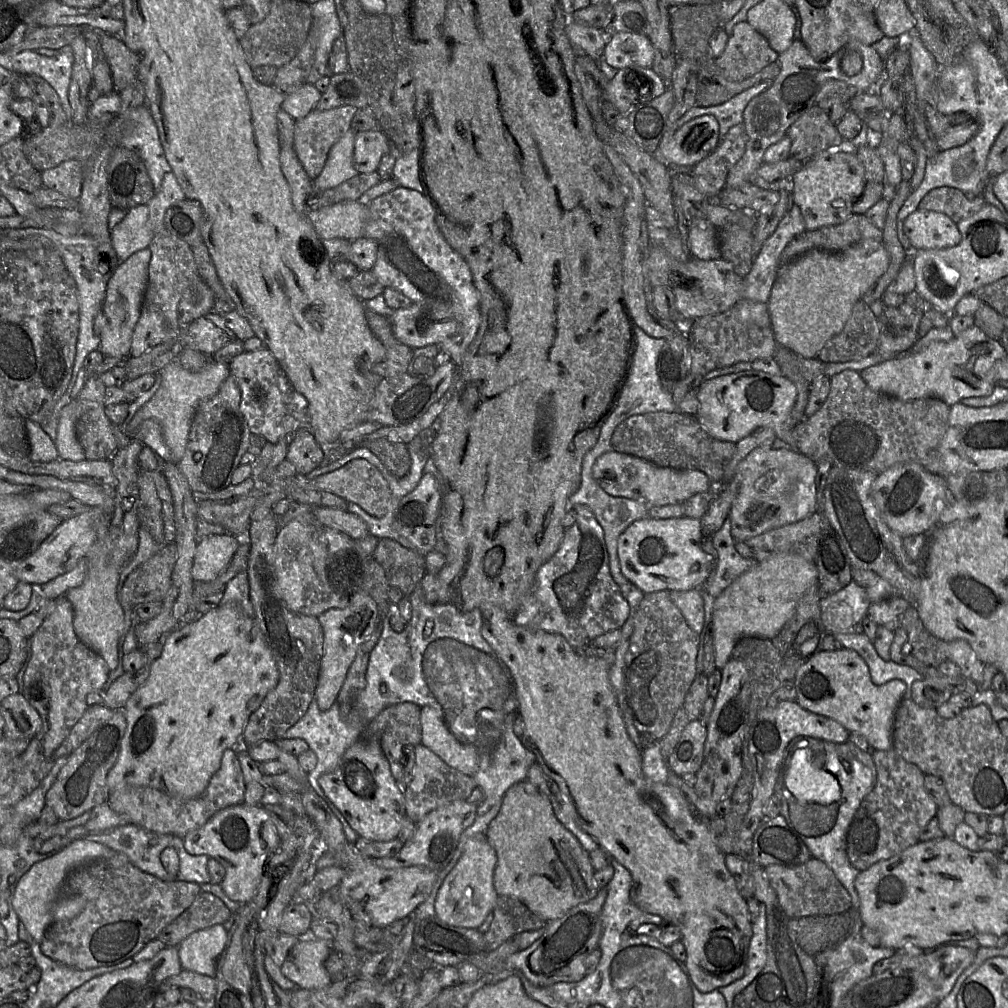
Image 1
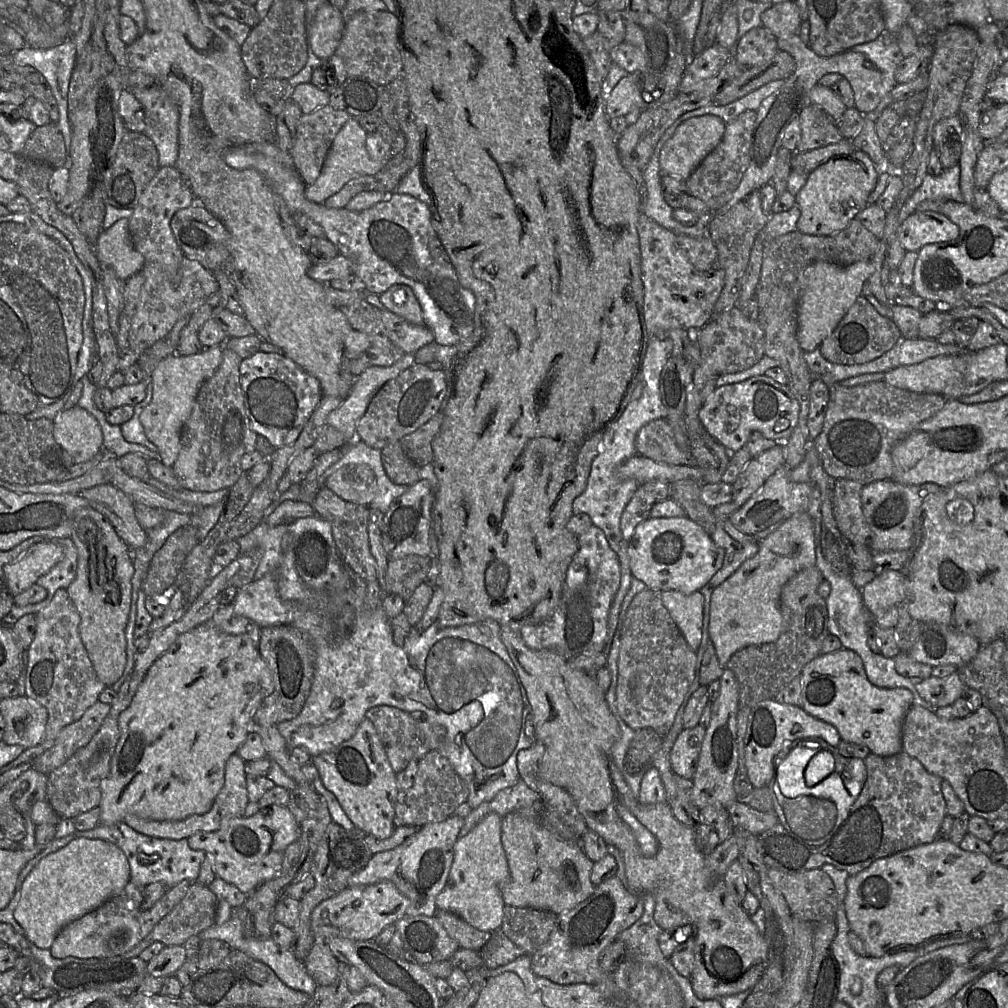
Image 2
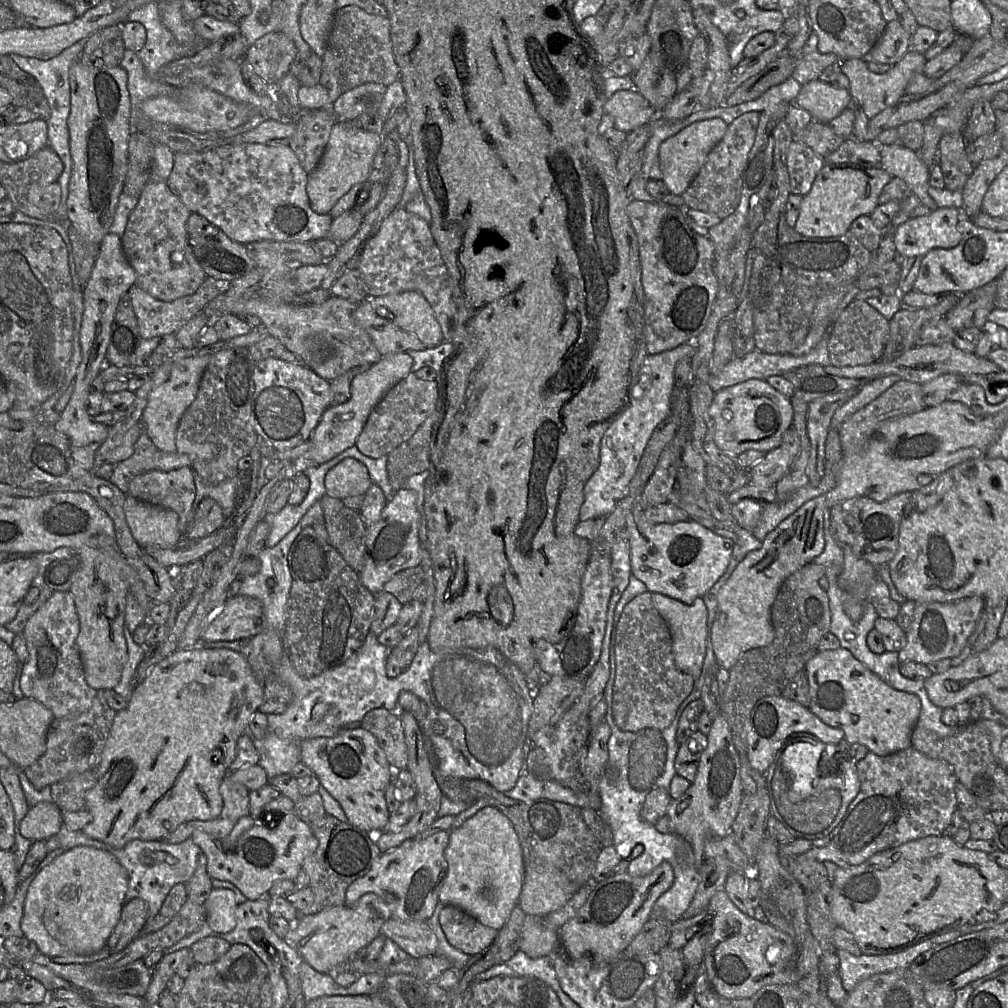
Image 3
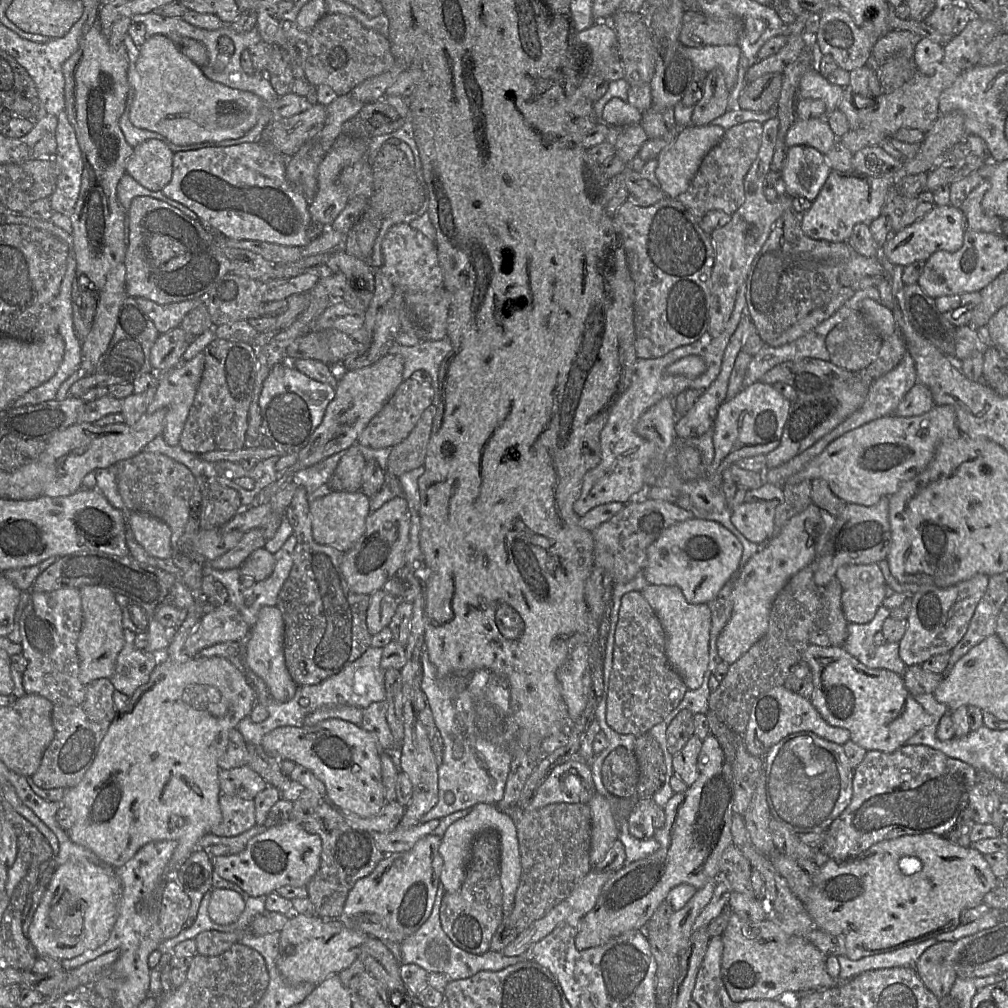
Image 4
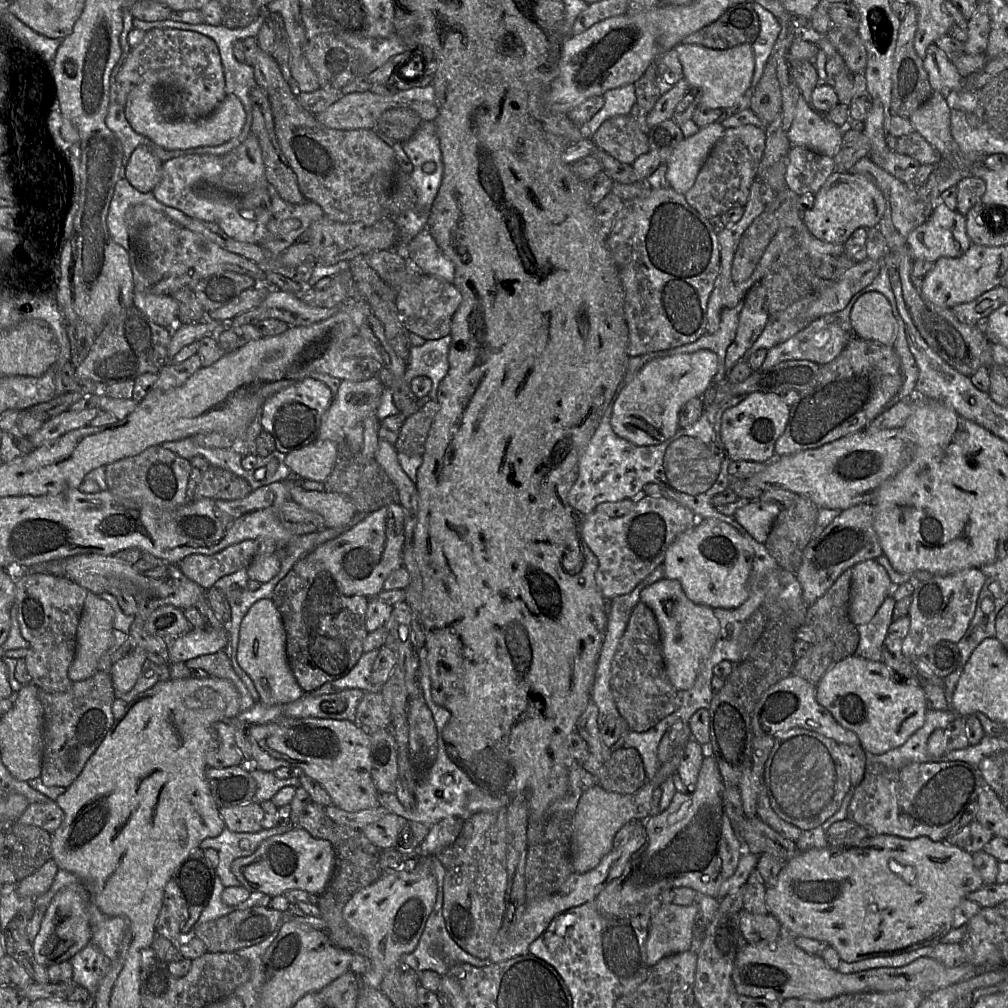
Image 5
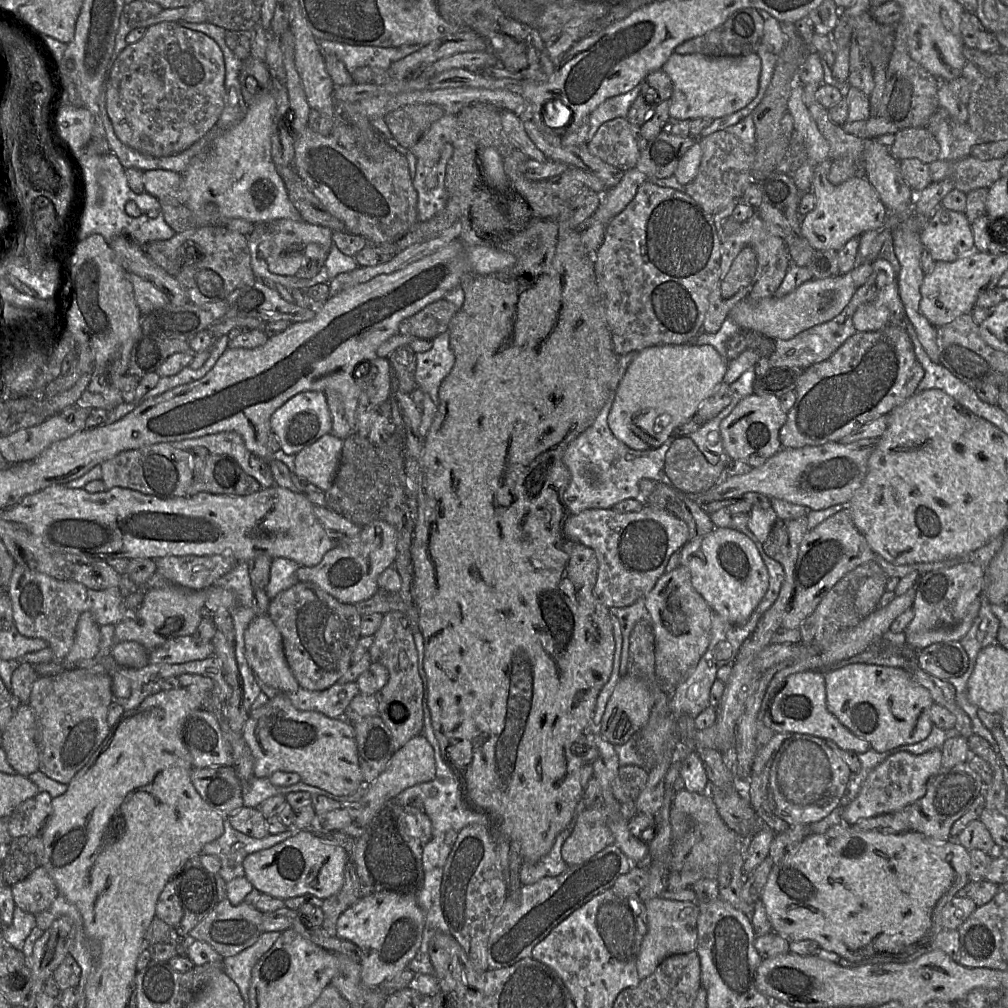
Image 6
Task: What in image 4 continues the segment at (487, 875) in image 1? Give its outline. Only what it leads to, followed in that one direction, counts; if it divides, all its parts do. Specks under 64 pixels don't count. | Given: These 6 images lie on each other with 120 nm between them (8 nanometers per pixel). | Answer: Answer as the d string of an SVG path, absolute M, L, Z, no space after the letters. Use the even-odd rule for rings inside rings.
M478 803L471 808L466 816L458 819L447 828L439 846L439 854L443 860L440 883L445 892L455 892L461 887L470 862L472 844L480 833L487 830L496 831L500 839L500 881L505 918L510 915L514 908L515 895L522 872L521 856L515 823L509 815L499 810L495 804Z

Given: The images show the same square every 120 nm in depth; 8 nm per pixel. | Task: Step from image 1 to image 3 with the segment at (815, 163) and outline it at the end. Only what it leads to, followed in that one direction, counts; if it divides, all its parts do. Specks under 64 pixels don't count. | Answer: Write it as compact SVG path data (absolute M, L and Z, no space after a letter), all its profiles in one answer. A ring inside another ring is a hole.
M825 164L818 172L809 193L802 198L795 231L809 238L828 238L845 234L857 217L870 215L875 210L883 188L892 178L892 175L880 167Z

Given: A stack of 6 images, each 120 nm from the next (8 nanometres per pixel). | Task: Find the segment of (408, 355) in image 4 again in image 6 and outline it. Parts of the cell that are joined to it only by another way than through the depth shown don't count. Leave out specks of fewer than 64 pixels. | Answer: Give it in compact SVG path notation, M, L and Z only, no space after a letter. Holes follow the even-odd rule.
M449 329L432 339L432 342L430 350L416 353L415 381L423 392L429 394L437 407L440 385L451 372L455 355L450 347Z

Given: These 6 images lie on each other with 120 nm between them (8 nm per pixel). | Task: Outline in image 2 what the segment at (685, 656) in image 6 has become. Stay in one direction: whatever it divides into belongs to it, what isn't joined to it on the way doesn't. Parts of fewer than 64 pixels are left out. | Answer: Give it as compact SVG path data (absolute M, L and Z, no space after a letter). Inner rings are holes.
M665 590L661 598L688 645L697 652L702 641L704 596L700 591L683 594Z

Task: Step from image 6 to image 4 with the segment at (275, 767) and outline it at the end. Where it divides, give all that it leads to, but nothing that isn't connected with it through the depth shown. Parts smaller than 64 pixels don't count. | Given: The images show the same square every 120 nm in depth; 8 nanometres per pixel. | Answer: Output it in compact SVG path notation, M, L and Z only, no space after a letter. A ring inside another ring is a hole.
M329 718L314 725L278 727L263 737L261 746L268 756L278 761L291 760L310 770L325 785L328 801L347 813L372 817L386 803L380 761L382 750L373 734L360 725Z

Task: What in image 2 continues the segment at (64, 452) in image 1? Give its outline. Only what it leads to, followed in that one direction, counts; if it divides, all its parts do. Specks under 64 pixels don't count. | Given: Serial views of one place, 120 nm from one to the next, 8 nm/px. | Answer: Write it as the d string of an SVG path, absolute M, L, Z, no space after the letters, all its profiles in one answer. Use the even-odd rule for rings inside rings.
M79 405L58 412L53 423L56 442L72 457L75 464L85 463L103 451L103 435L98 422Z

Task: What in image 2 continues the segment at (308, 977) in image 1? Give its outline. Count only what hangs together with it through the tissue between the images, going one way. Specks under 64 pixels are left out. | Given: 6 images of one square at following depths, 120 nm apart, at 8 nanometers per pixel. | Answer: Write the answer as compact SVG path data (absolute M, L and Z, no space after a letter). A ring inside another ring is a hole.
M315 941L303 964L318 986L326 986L336 979L340 962L325 942Z

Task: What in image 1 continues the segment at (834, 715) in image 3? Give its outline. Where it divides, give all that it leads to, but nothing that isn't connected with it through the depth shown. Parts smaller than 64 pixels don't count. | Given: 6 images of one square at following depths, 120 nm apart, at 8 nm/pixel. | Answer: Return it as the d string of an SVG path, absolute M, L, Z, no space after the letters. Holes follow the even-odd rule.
M843 646L840 650L822 650L811 657L798 669L794 682L797 692L796 701L804 709L839 722L850 733L863 735L877 751L892 749L894 716L906 691L904 681L893 679L883 685L874 684L870 678L869 667L861 655Z

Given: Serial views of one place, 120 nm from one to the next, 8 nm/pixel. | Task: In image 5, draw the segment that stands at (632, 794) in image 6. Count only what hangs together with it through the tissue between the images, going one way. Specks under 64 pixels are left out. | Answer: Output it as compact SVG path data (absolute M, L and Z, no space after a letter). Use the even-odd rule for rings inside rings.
M619 748L602 764L598 785L608 792L632 794L647 781L643 760L634 748Z

